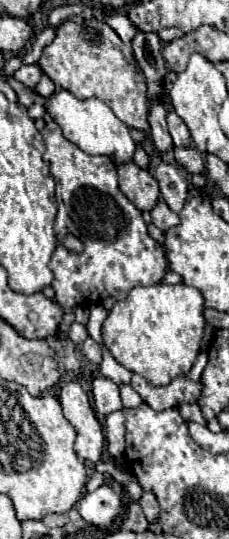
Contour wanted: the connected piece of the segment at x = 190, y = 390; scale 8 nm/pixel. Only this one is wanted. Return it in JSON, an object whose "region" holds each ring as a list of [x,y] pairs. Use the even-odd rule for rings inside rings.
{"region":[[[134,374],[130,386],[142,396],[142,400],[152,408],[152,410],[166,410],[166,408],[176,408],[182,402],[196,402],[202,394],[202,382],[194,382],[186,376],[174,378],[166,386],[154,386],[150,384],[144,376]]]}

